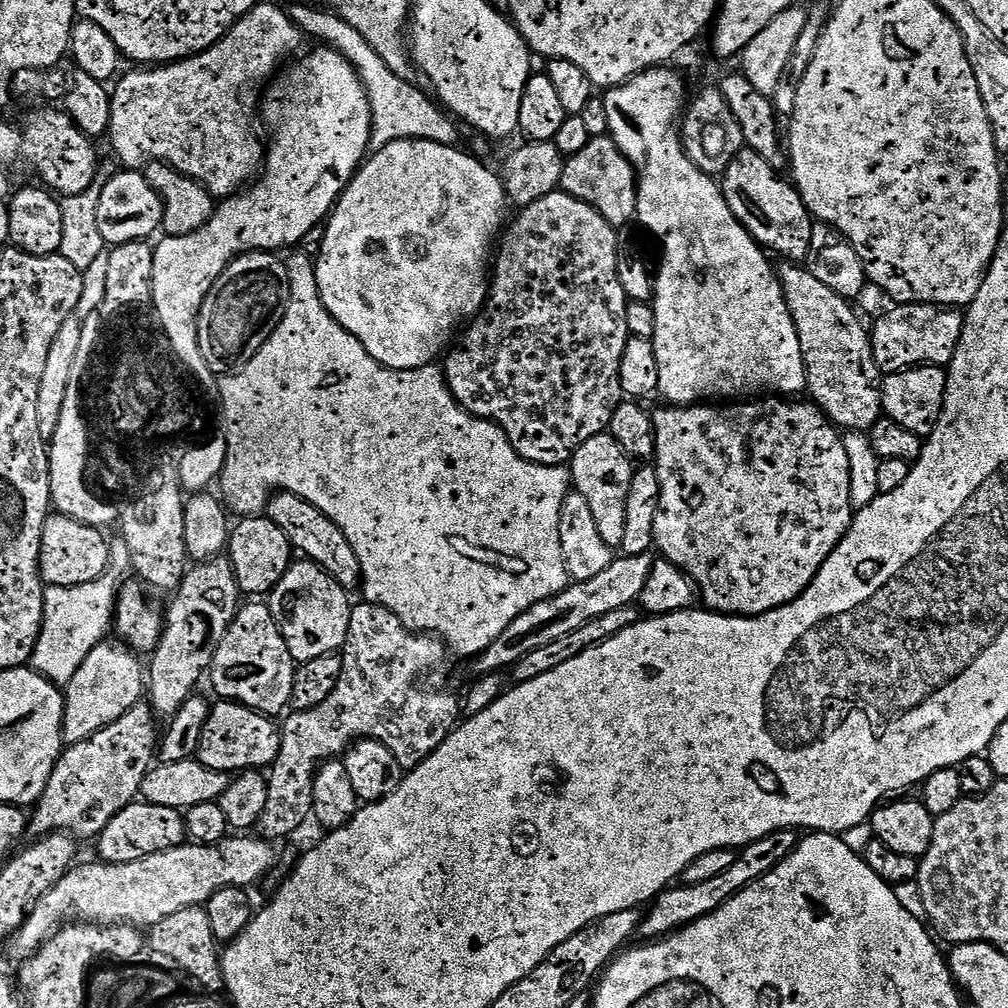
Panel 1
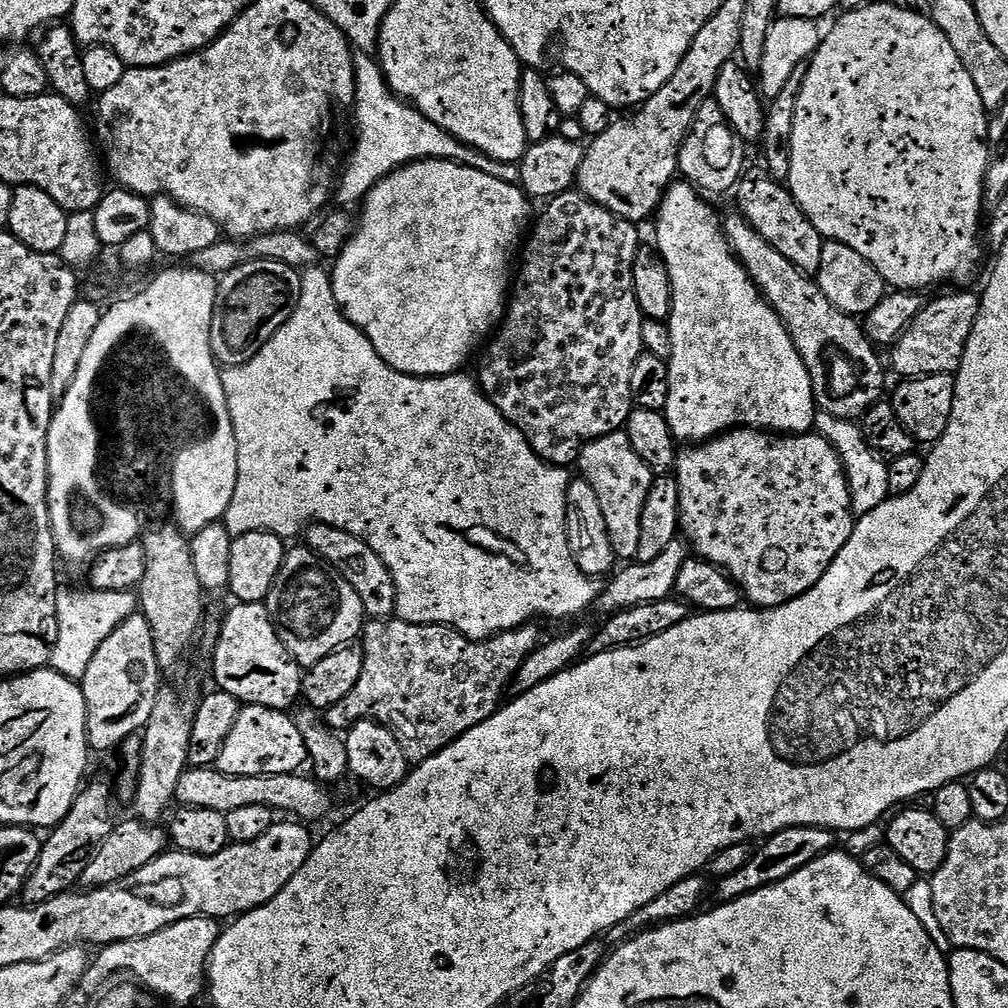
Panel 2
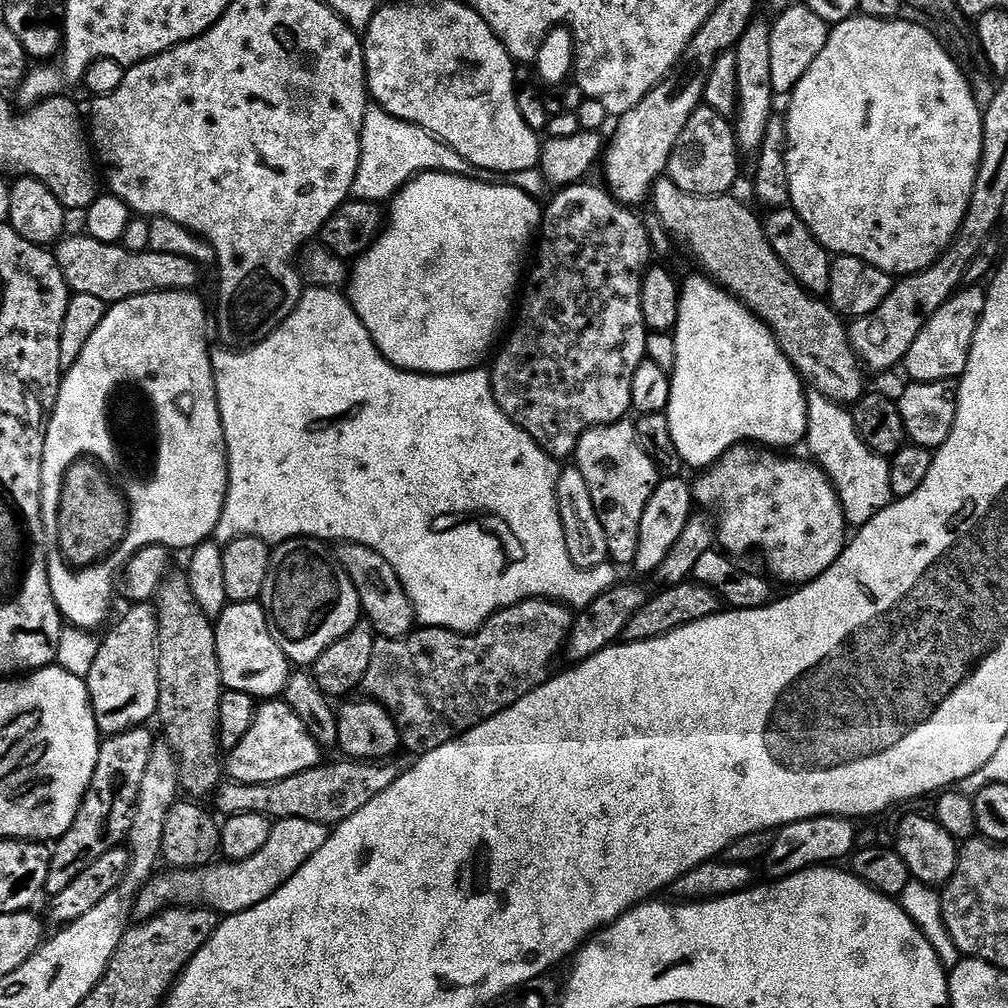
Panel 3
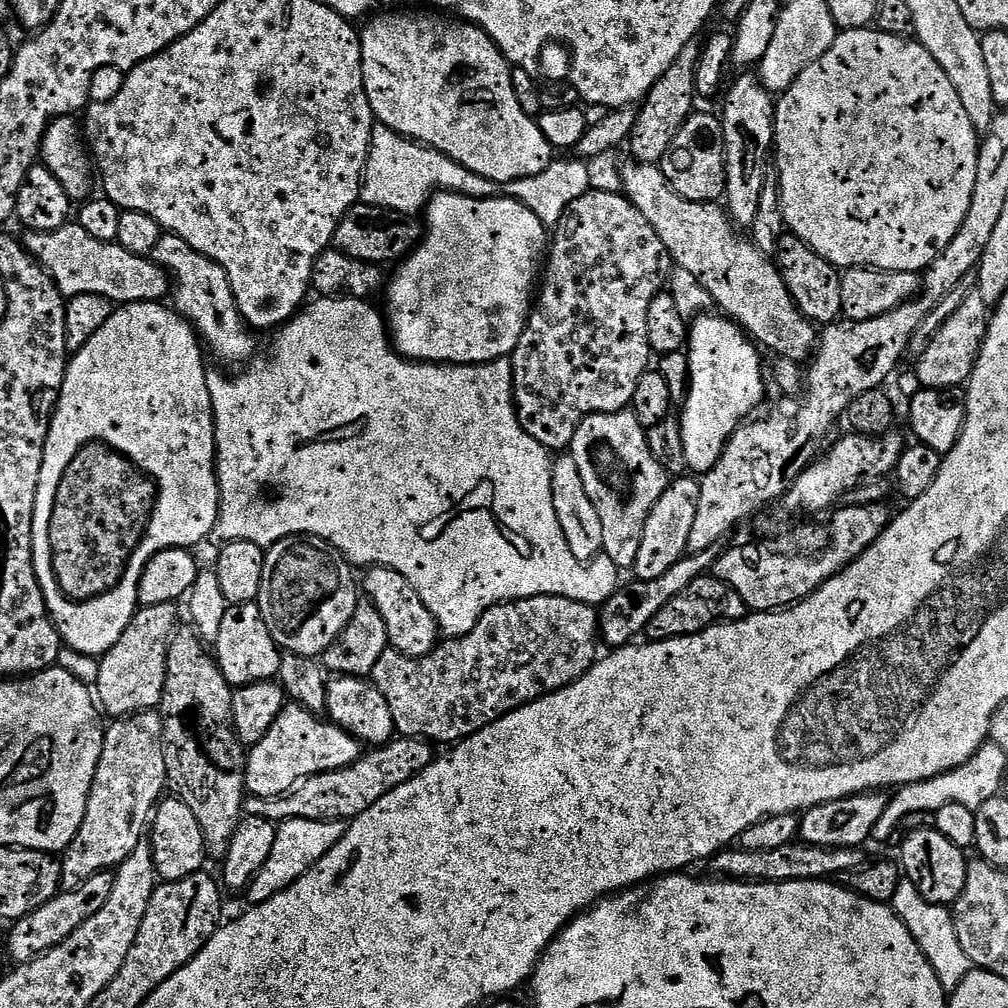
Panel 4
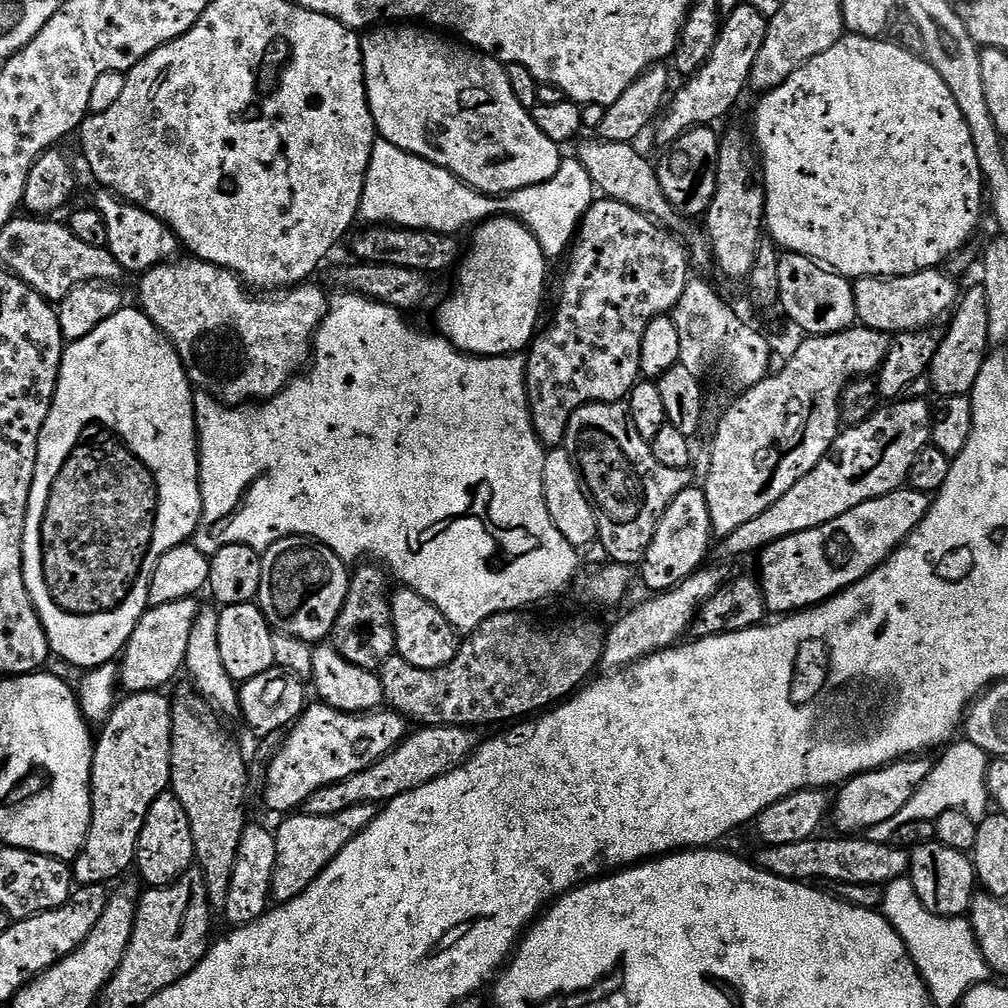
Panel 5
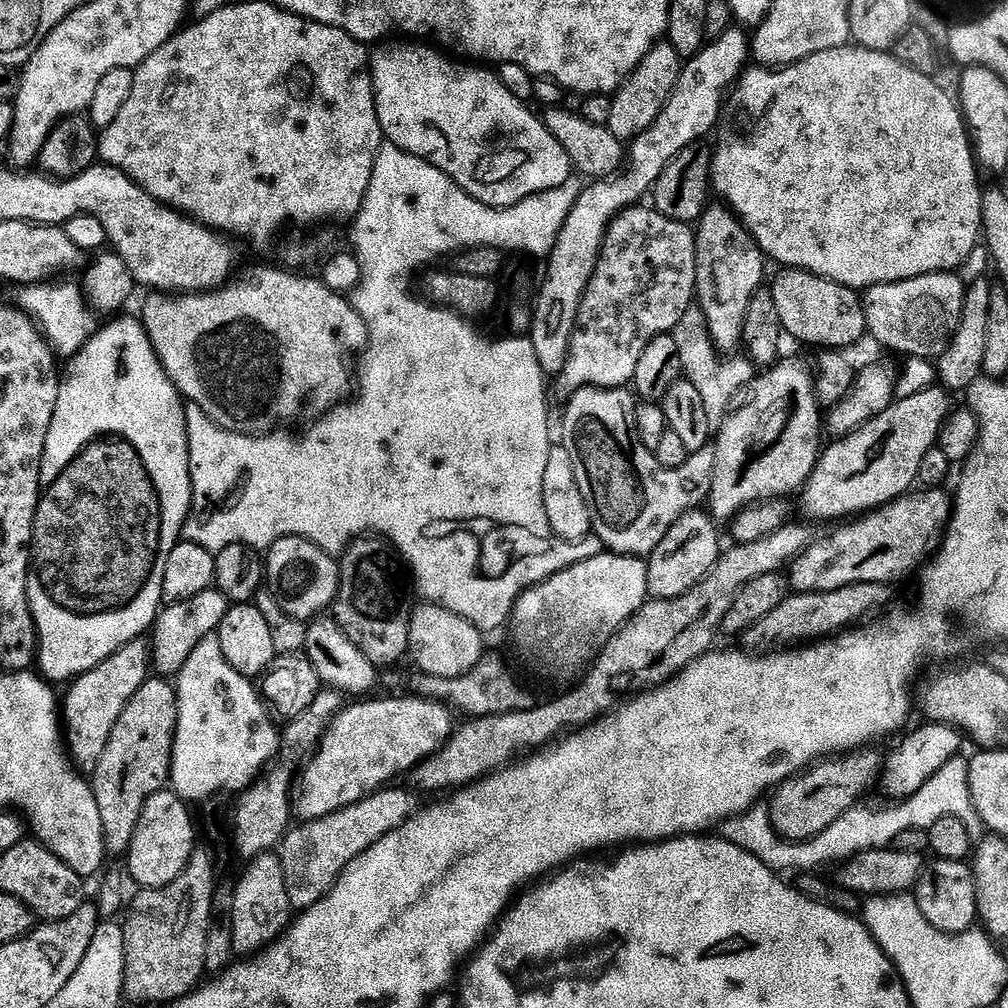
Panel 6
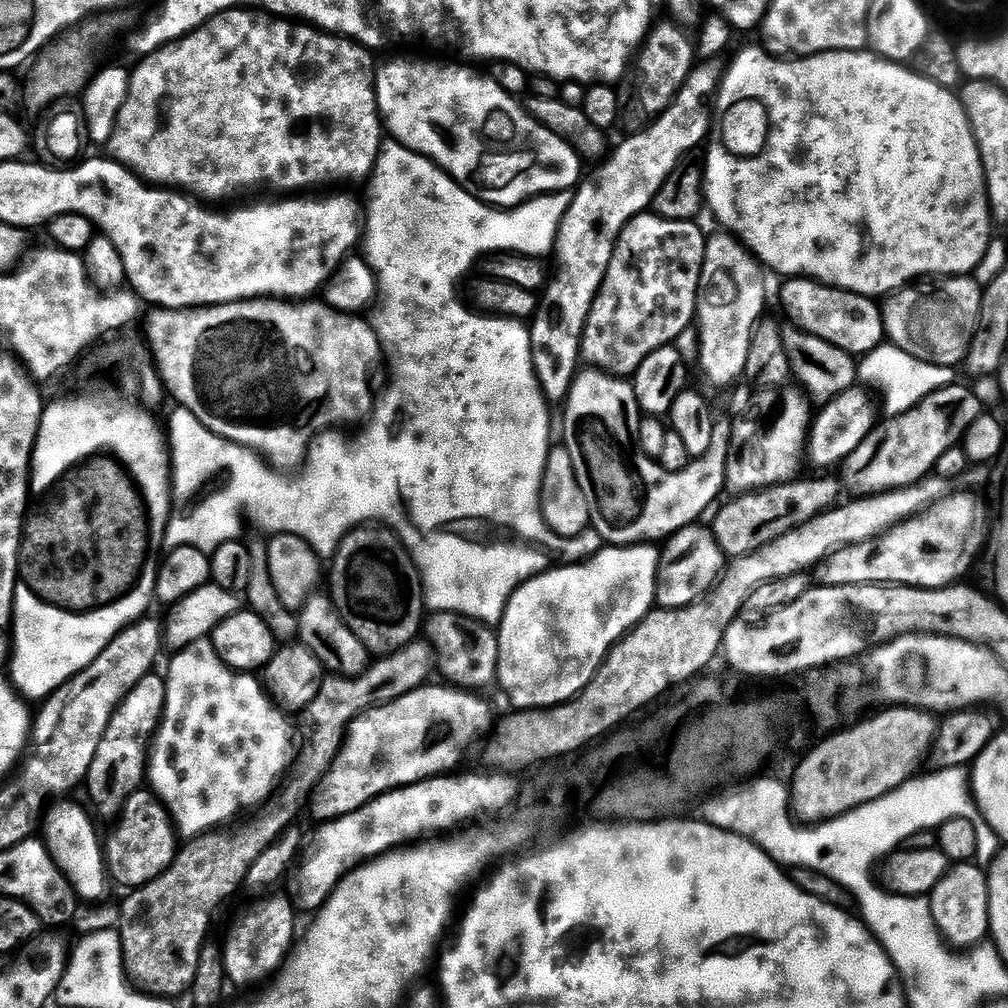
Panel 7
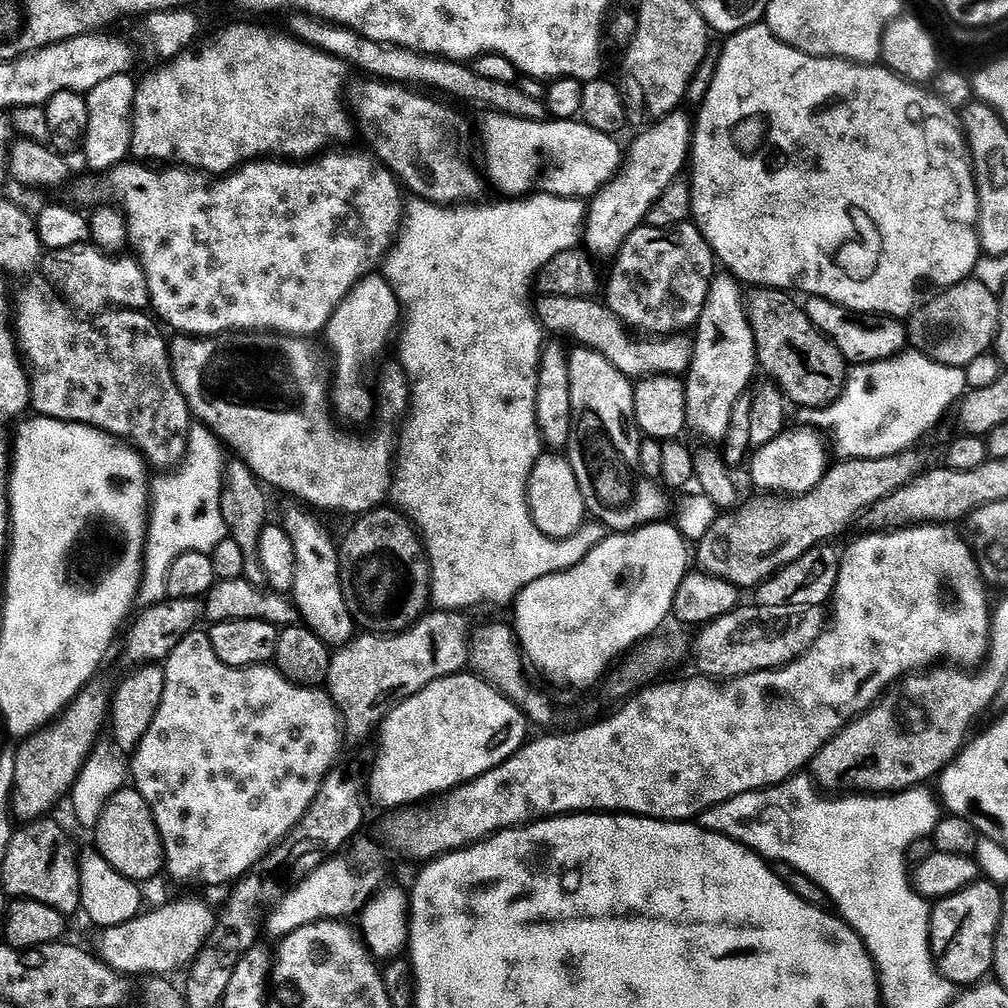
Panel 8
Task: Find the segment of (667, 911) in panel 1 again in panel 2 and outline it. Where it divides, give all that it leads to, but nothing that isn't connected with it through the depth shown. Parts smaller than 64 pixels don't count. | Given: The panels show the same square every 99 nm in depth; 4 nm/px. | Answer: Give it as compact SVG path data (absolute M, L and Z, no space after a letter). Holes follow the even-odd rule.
M787 828L776 832L753 851L750 862L746 862L742 870L719 877L715 881L714 896L717 896L715 899L721 904L728 904L731 900L742 898L754 890L762 890L766 886L782 882L782 878L790 878L790 874L814 862L814 858L833 851L837 847L836 839L837 833L830 828Z

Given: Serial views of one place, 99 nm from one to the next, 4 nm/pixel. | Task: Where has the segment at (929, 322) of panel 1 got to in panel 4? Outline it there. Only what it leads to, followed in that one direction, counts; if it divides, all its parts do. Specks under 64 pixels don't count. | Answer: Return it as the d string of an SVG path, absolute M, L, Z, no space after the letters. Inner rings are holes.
M972 291L962 302L962 306L946 319L941 329L934 334L931 342L915 357L916 380L920 388L943 388L956 390L967 385L968 379L976 365L978 354L982 350L982 342L988 333L990 305L982 302L982 294Z

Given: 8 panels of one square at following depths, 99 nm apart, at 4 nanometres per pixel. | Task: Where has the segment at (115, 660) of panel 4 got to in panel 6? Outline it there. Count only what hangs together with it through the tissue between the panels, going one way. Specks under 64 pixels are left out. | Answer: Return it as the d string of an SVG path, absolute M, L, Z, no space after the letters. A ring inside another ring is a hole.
M209 590L202 594L194 594L194 598L183 600L177 604L161 607L160 615L150 629L151 655L154 657L154 668L161 677L175 677L186 666L186 658L194 651L194 646L202 642L202 638L213 635L219 629L222 618L226 618L230 602L219 590Z

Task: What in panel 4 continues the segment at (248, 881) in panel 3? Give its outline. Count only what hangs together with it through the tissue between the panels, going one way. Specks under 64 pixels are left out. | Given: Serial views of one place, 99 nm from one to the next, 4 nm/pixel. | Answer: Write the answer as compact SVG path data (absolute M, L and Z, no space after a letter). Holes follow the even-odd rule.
M285 820L277 827L274 850L266 858L266 866L252 879L246 889L248 904L255 906L282 894L298 878L302 878L344 836L346 824L343 820Z

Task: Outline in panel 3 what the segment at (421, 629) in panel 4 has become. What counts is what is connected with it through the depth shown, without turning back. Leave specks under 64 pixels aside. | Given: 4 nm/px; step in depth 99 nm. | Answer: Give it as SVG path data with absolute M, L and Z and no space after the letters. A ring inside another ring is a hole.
M343 544L336 552L337 560L358 590L361 611L383 639L398 640L411 635L416 619L412 604L397 572L382 555L361 544Z

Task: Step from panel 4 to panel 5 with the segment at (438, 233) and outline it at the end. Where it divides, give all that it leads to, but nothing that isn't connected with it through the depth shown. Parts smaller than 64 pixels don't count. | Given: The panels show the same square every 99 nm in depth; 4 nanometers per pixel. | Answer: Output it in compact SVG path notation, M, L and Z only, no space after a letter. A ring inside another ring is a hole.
M499 215L483 221L475 232L472 253L463 257L458 268L460 297L439 305L439 331L461 352L472 356L523 353L538 332L536 323L544 304L550 261L538 238L521 220Z

